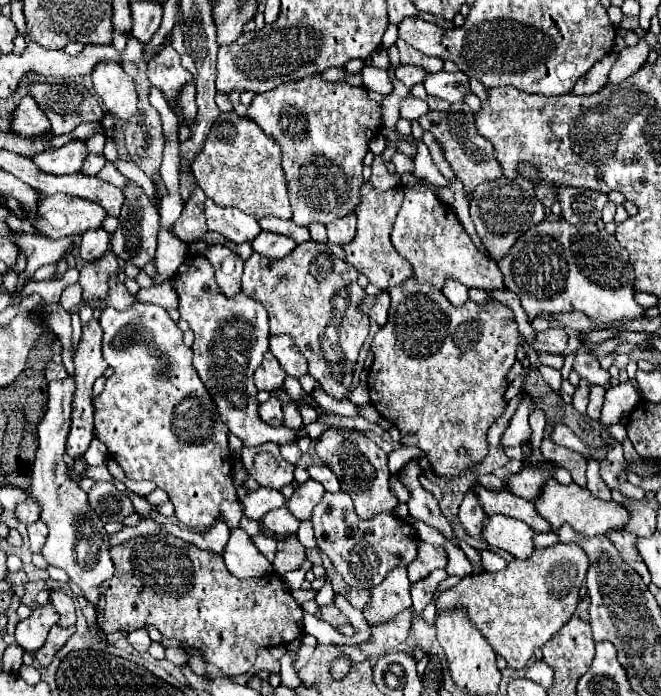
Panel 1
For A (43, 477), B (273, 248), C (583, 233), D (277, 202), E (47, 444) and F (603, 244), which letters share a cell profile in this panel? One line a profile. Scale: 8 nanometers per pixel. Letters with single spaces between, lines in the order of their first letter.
A E
B
C F
D

